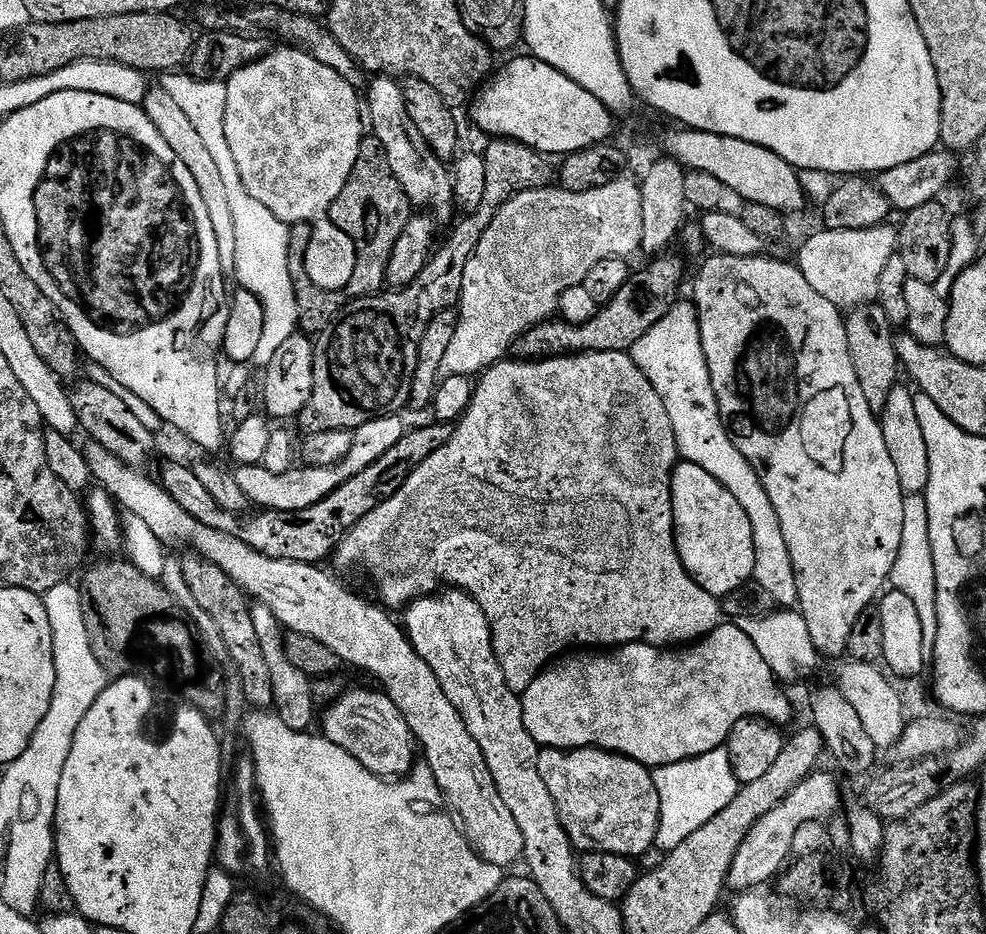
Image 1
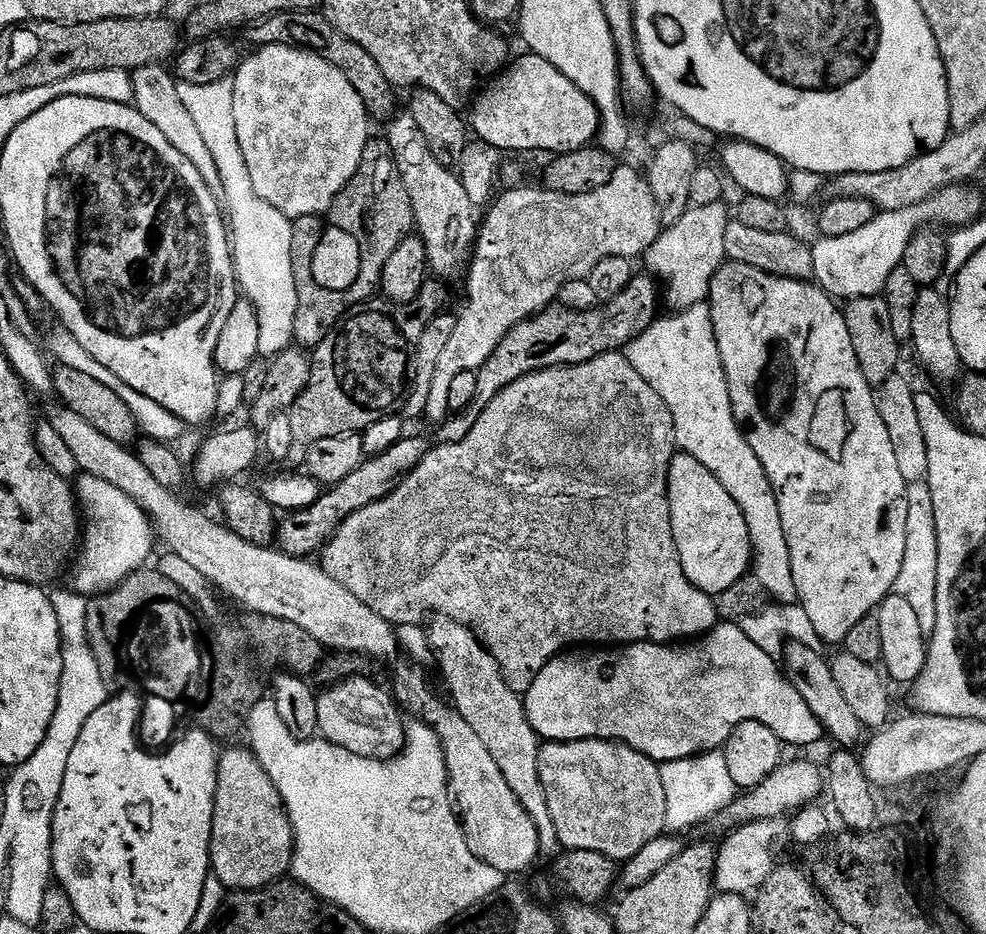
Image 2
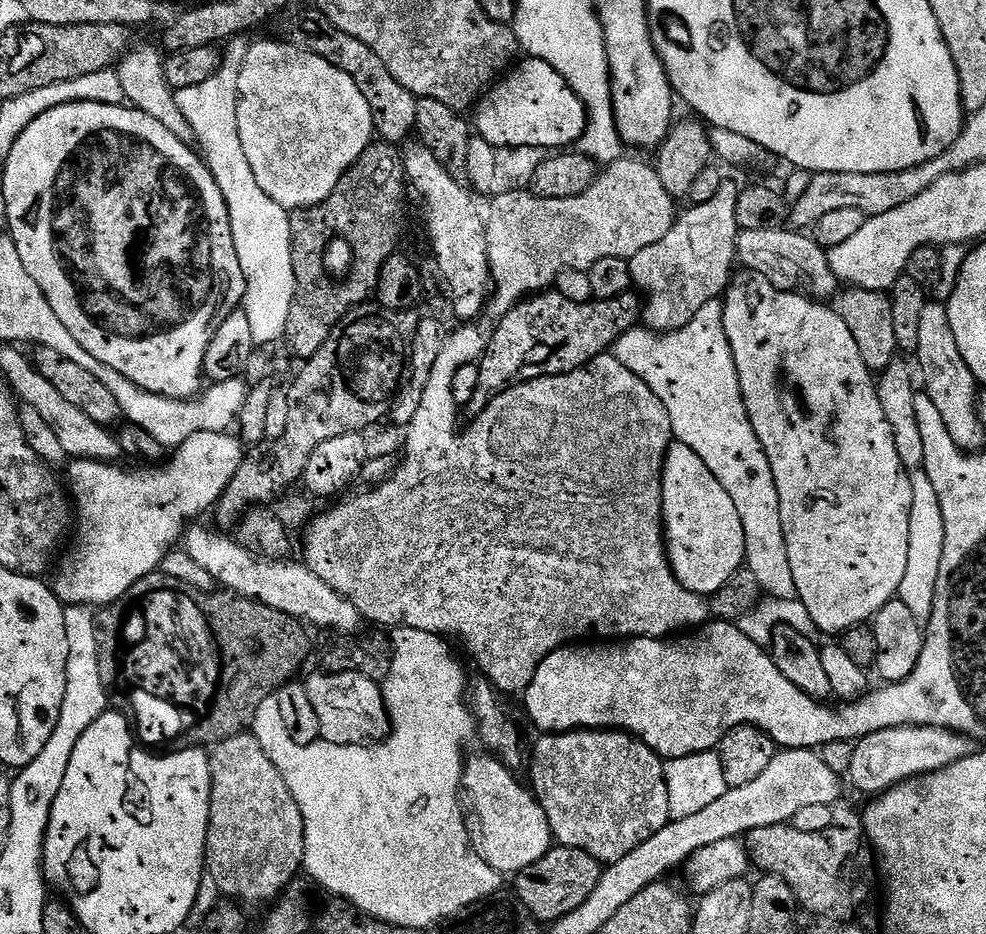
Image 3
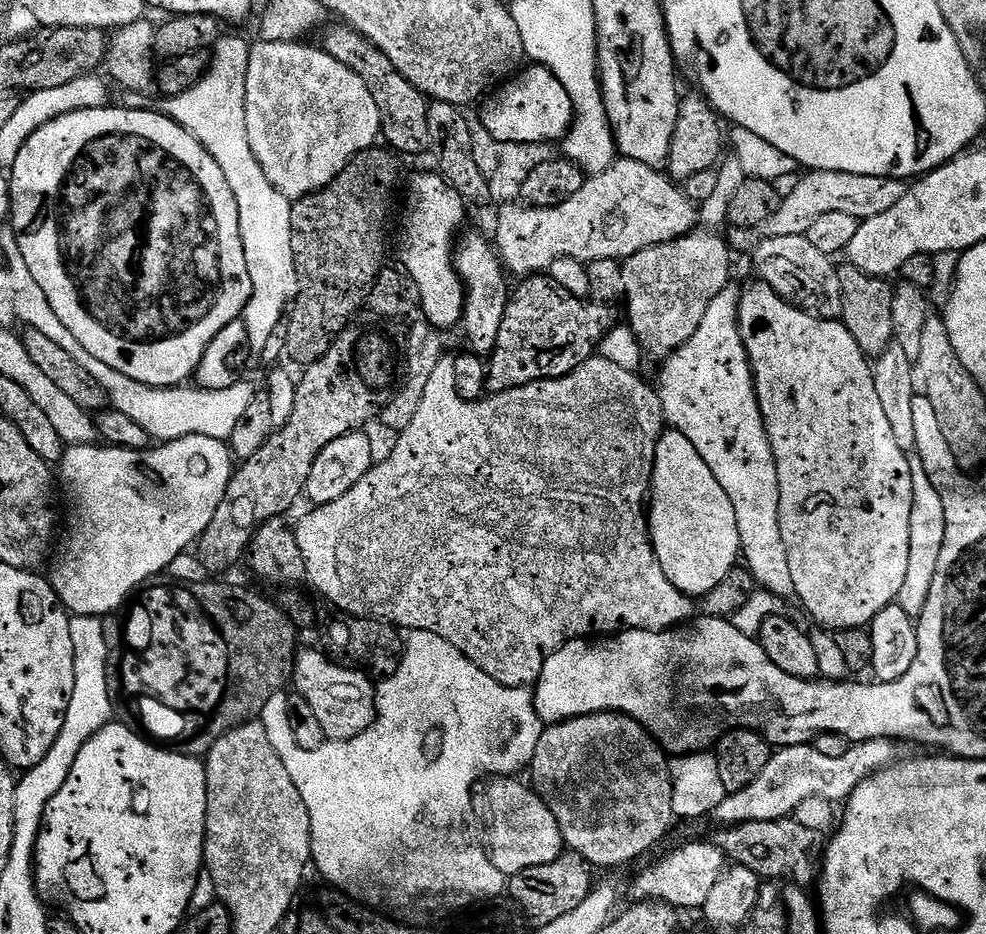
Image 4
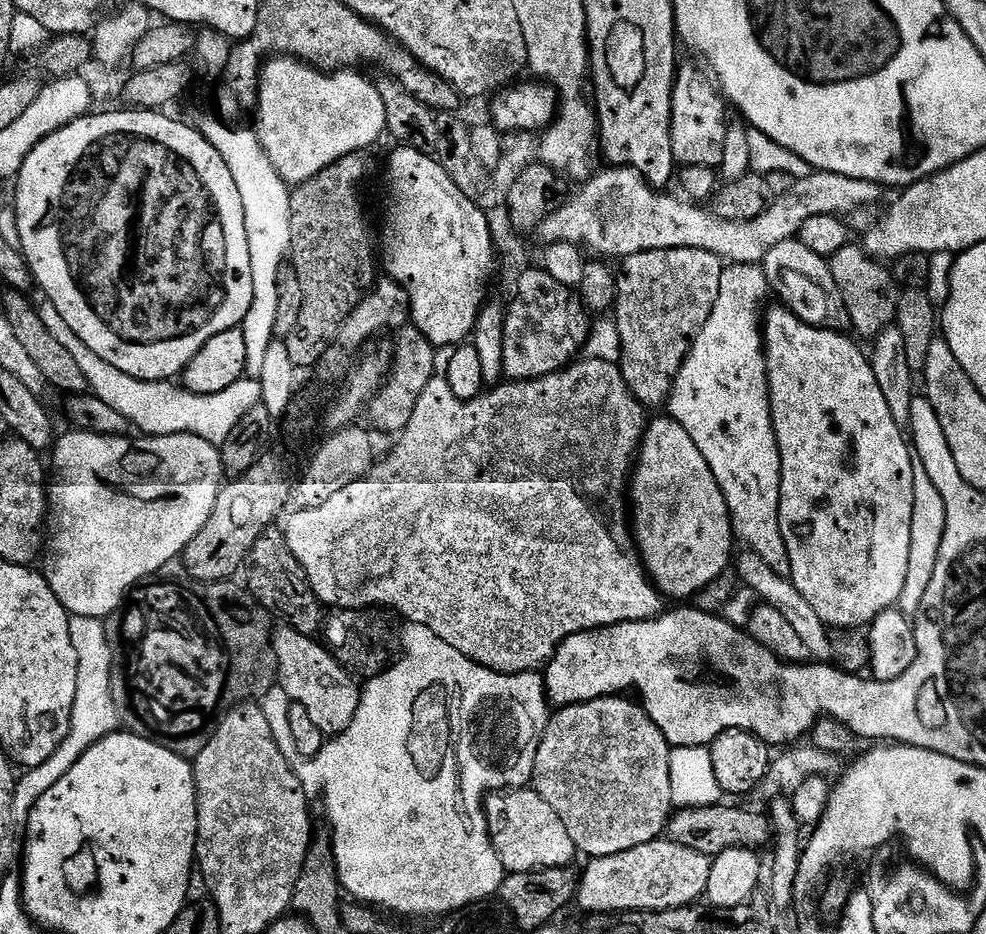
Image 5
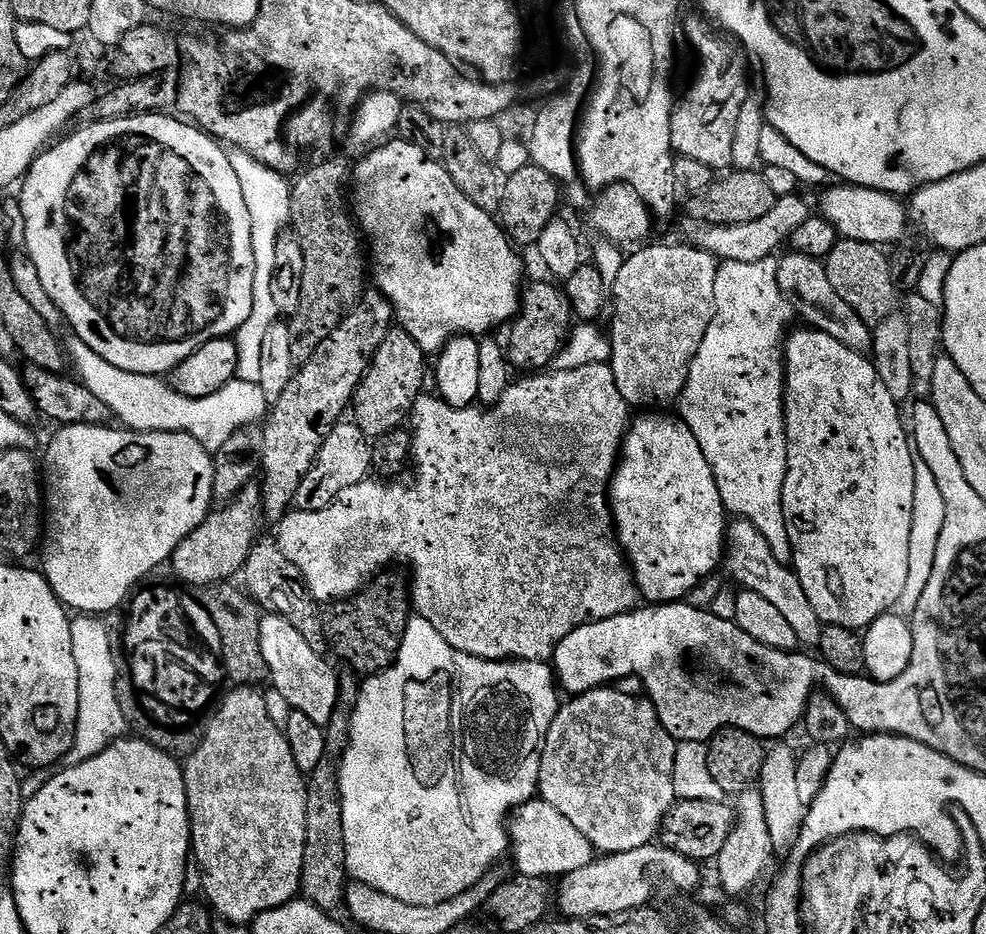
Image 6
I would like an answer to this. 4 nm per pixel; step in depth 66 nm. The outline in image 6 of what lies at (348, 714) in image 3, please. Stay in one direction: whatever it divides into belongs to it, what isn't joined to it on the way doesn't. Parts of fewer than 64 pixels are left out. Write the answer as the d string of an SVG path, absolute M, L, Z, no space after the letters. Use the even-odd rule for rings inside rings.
M261 615L260 641L270 681L272 680L273 686L276 687L277 694L289 704L287 707L291 711L306 714L306 718L311 718L313 722L318 722L321 726L327 726L332 721L332 716L340 704L340 676L338 672L335 672L323 660L325 657L316 652L314 646L310 646L310 642L306 642L306 638L302 638L302 634L298 634L298 630L294 626L290 626L290 622L281 616Z

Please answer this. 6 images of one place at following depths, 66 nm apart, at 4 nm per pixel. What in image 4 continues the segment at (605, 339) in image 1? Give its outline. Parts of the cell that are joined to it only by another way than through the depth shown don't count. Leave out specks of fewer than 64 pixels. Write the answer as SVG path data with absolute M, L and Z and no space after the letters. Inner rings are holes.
M547 274L523 277L511 289L498 342L487 357L489 393L514 390L539 380L569 376L591 356L597 355L606 334L617 323L613 309L591 298L575 296Z

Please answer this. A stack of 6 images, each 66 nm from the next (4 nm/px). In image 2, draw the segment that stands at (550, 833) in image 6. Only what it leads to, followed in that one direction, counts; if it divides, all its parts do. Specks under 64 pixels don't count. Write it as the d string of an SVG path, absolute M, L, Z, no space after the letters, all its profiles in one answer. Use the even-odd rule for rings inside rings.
M408 664L397 666L390 692L409 717L412 715L419 723L427 724L439 738L448 771L448 796L470 852L505 876L524 871L540 854L540 839L532 816L526 814L514 790L506 786L498 762L494 762L490 750L486 750L478 734L474 734L474 726L470 726L443 695L436 696L431 682L420 669L423 667Z

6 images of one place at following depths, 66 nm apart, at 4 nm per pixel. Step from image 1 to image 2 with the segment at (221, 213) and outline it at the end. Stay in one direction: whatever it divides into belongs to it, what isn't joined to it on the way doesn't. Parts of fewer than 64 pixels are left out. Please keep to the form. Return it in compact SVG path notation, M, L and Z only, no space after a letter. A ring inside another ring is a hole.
M149 64L147 68L137 68L131 73L132 104L163 134L166 142L170 142L170 146L174 146L174 150L182 154L182 158L194 162L198 174L202 174L202 182L206 182L213 195L217 198L223 197L222 177L218 175L218 165L214 163L194 118L186 110L182 98L178 98L178 81L175 75L166 69L164 64Z

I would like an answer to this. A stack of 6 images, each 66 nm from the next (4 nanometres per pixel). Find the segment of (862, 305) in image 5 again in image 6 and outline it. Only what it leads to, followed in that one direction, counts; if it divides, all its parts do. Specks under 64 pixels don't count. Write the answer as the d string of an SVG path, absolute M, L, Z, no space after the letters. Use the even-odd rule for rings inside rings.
M840 238L823 265L842 302L846 302L846 306L850 306L850 310L854 310L854 314L858 314L862 322L875 326L897 311L898 289L894 286L894 278L890 278L888 256L883 247Z

